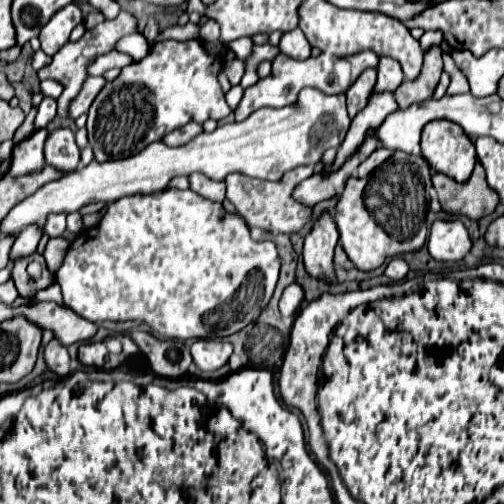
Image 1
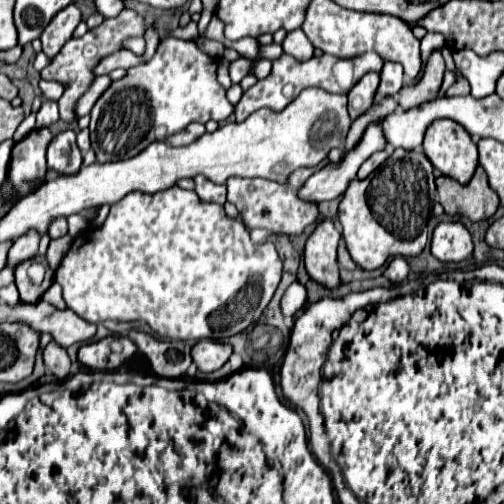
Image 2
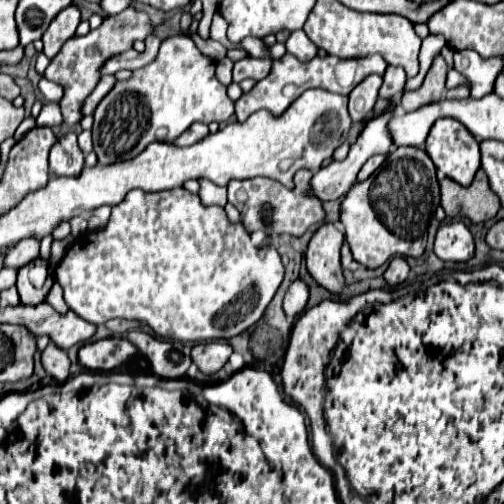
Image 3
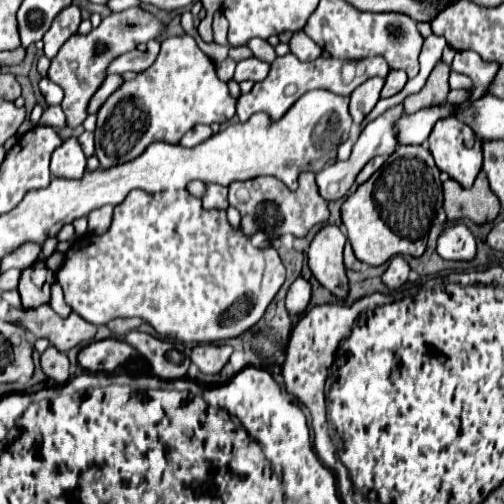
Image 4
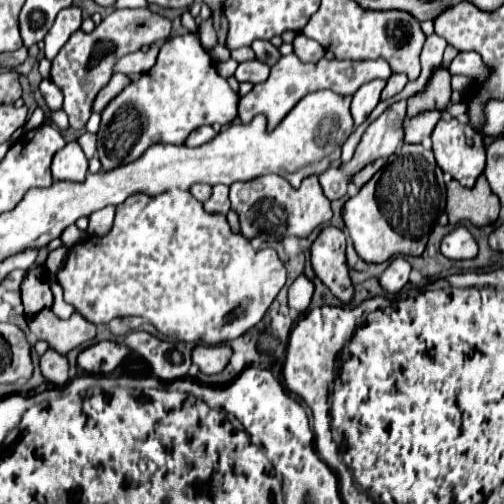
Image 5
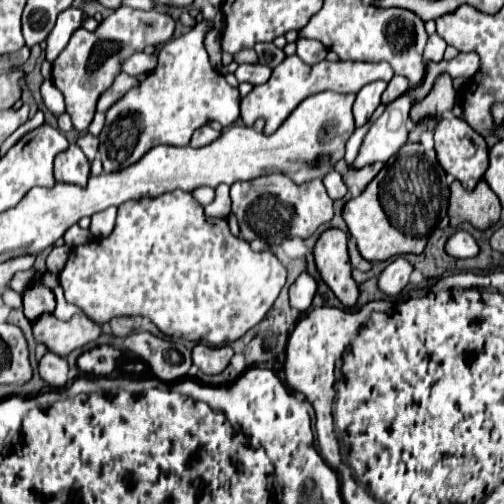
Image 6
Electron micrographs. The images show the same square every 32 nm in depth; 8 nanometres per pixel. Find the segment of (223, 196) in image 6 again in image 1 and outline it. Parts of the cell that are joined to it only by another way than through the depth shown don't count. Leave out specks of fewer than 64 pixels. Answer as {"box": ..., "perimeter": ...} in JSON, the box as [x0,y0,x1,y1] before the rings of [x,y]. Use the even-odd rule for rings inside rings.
{"box":[190,174,226,202],"perimeter":[[[204,174],[190,176],[190,188],[196,194],[200,194],[202,198],[212,200],[212,202],[224,202],[224,198],[226,198],[226,186],[224,186],[224,182],[214,182],[214,180],[206,178]]]}

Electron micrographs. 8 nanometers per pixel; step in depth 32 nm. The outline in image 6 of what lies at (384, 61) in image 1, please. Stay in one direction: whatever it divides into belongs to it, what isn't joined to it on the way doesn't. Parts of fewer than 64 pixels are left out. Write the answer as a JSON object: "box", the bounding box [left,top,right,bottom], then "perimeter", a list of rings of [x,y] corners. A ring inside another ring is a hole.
{"box":[382,76,410,104],"perimeter":[[[394,76],[390,82],[388,82],[388,88],[384,90],[382,94],[382,104],[390,104],[394,102],[396,98],[400,98],[406,90],[408,90],[410,82],[404,78],[404,76]]]}

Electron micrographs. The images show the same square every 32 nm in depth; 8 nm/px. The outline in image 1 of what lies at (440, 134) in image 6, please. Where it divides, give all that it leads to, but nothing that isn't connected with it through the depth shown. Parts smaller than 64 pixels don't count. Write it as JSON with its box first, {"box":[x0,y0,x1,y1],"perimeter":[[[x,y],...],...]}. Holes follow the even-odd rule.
{"box":[422,120,476,182],"perimeter":[[[432,120],[422,130],[422,156],[436,172],[464,182],[476,166],[476,146],[468,134],[450,120]]]}

